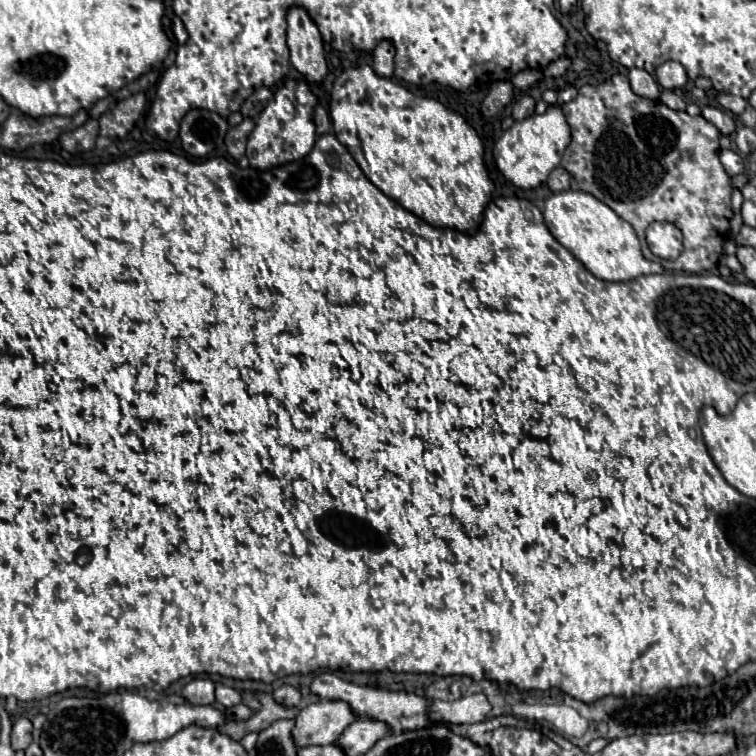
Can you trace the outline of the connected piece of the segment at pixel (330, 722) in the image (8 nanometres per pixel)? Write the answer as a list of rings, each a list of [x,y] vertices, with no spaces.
[[[326,700],[300,710],[294,726],[294,742],[298,748],[312,744],[334,744],[342,732],[356,720],[348,702]]]

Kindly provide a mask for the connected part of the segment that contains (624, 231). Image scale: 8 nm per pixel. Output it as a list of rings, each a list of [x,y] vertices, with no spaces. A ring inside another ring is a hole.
[[[564,190],[552,194],[544,204],[544,220],[554,234],[554,238],[584,264],[588,272],[606,282],[628,282],[642,274],[662,274],[664,268],[660,264],[648,262],[642,256],[640,240],[634,228],[620,220],[620,216],[608,208],[604,202],[596,200],[592,194]]]

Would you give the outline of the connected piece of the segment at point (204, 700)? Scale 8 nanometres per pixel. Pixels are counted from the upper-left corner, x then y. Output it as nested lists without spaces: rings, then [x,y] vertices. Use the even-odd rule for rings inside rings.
[[[194,678],[182,688],[182,696],[190,704],[214,704],[214,682],[208,678]]]

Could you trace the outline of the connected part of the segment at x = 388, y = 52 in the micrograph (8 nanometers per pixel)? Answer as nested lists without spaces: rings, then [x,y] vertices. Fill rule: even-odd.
[[[388,40],[378,42],[378,46],[372,50],[374,54],[374,70],[380,76],[390,78],[392,70],[394,70],[394,46]]]

